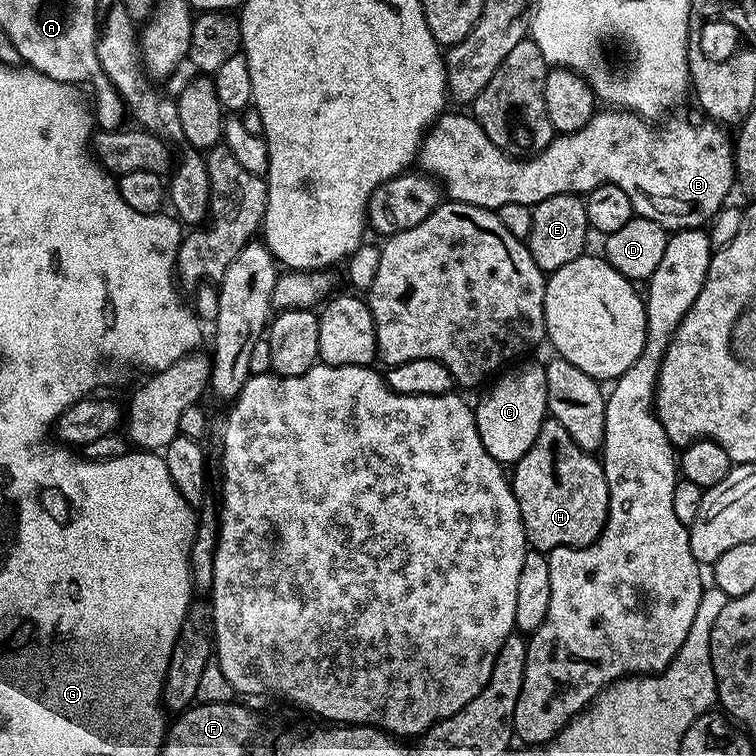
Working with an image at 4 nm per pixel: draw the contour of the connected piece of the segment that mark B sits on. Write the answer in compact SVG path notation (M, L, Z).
M448 110L437 116L432 127L425 132L418 153L418 164L427 175L439 181L451 199L466 202L470 206L493 210L507 203L535 206L554 194L587 194L603 184L613 184L626 190L635 215L650 218L650 222L658 222L669 230L703 229L704 223L723 206L728 191L734 188L736 157L730 132L728 136L727 130L719 128L721 125L717 121L707 118L687 120L684 116L676 116L673 120L665 119L661 128L651 128L653 125L647 119L632 111L606 111L597 111L586 122L586 126L578 130L553 135L551 142L538 154L513 158L490 142L475 115L463 116L460 112Z

